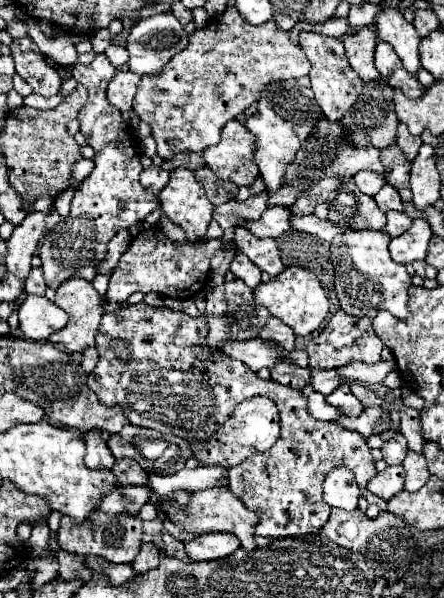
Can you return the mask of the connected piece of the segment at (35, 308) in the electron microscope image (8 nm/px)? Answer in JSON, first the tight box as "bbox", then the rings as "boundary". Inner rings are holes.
{"bbox":[17,294,67,340],"boundary":[[[29,294],[17,310],[19,328],[29,340],[47,340],[67,324],[67,314],[45,296]]]}

